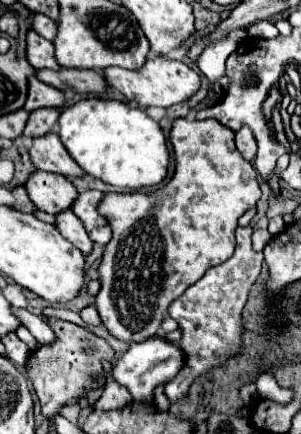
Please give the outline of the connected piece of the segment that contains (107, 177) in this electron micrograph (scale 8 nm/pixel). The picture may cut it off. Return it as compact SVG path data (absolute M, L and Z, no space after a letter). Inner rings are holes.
M93 97L83 99L61 111L59 137L69 155L87 175L97 177L113 187L139 191L143 187L159 185L167 177L169 149L161 125L143 109L137 109L129 103Z

